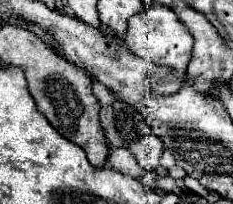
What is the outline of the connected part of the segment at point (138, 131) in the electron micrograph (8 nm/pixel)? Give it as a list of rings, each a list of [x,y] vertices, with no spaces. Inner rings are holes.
[[[93,79],[93,95],[101,105],[101,125],[105,129],[105,137],[109,145],[129,147],[143,169],[155,171],[159,167],[159,157],[163,153],[163,141],[149,129],[149,125],[145,125],[145,119],[141,117],[141,113],[135,107],[121,101],[113,91],[109,91],[109,87],[105,87],[97,79]]]

